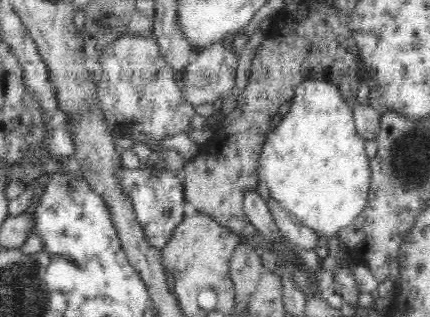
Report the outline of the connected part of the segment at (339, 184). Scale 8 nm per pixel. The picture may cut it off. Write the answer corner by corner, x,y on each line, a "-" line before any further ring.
306,78
294,92
289,111
266,136
258,160
258,176
270,190
270,196
281,203
303,226
319,235
337,234
352,224
365,208
373,174
365,143
354,125
352,108
343,100
337,85
329,81

